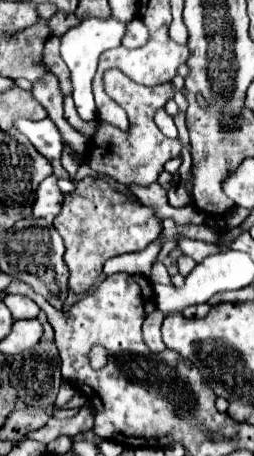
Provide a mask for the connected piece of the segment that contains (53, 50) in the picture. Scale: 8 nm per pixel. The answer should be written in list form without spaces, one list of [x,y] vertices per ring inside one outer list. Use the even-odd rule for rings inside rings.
[[[51,36],[49,42],[45,44],[45,62],[51,66],[53,74],[59,78],[59,86],[61,86],[63,96],[71,96],[73,94],[71,74],[59,54],[59,48],[61,48],[61,36]]]

